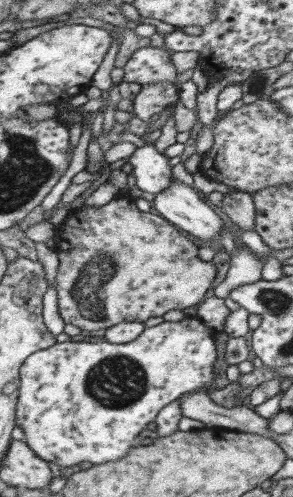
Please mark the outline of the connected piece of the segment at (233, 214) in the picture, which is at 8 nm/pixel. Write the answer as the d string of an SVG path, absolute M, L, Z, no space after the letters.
M233 191L223 195L217 205L226 214L226 218L238 226L240 230L253 230L255 210L250 193Z

